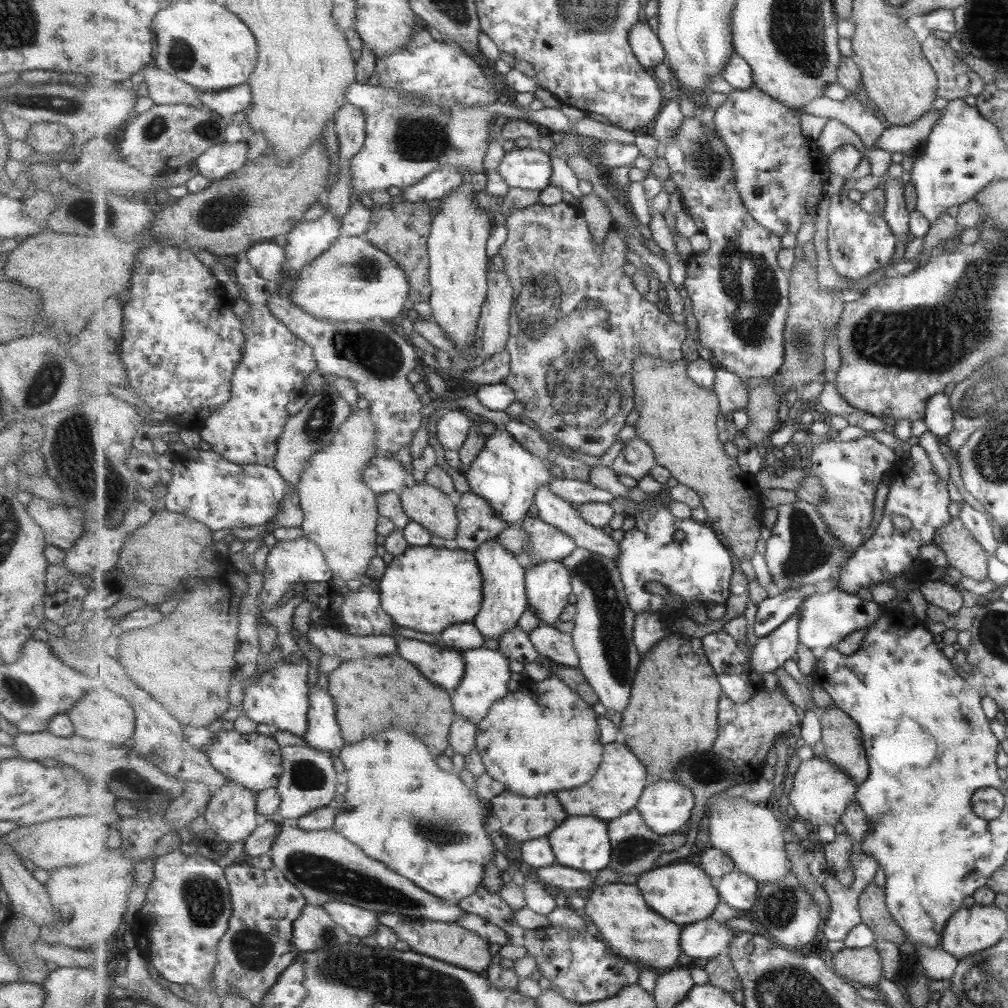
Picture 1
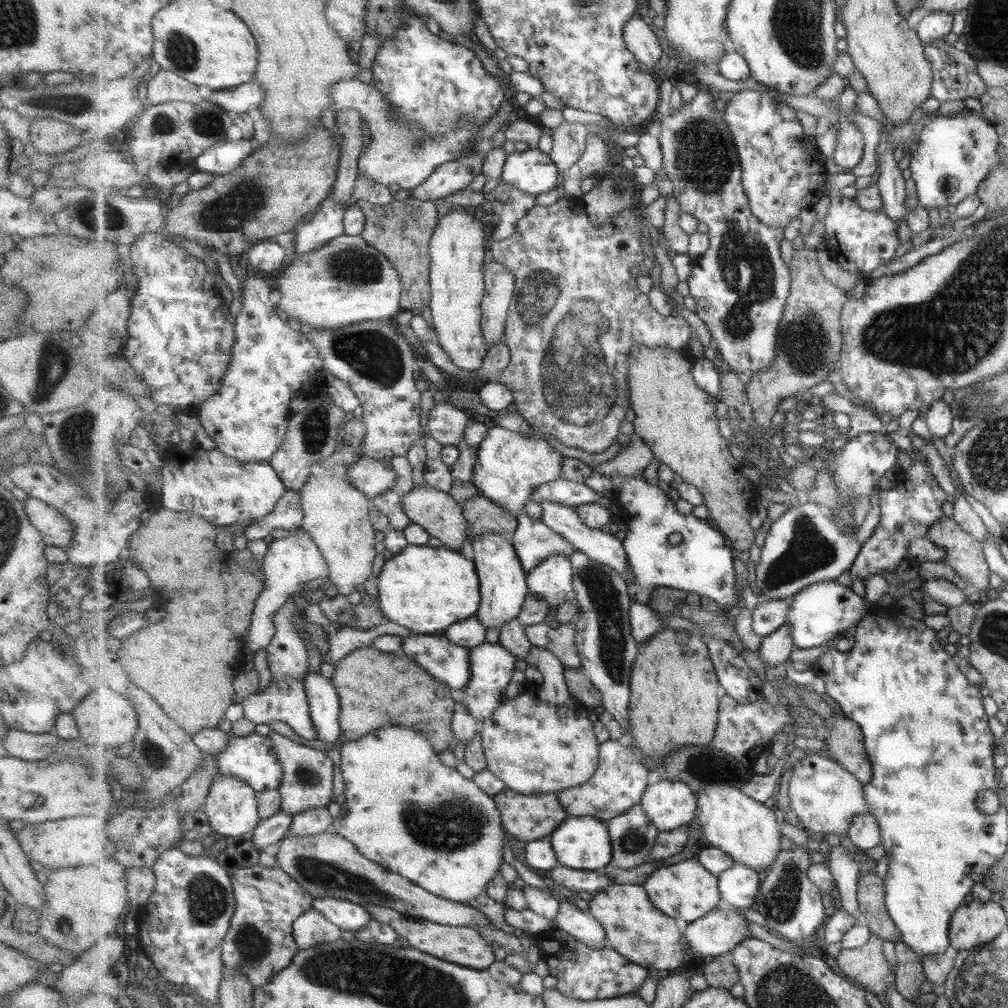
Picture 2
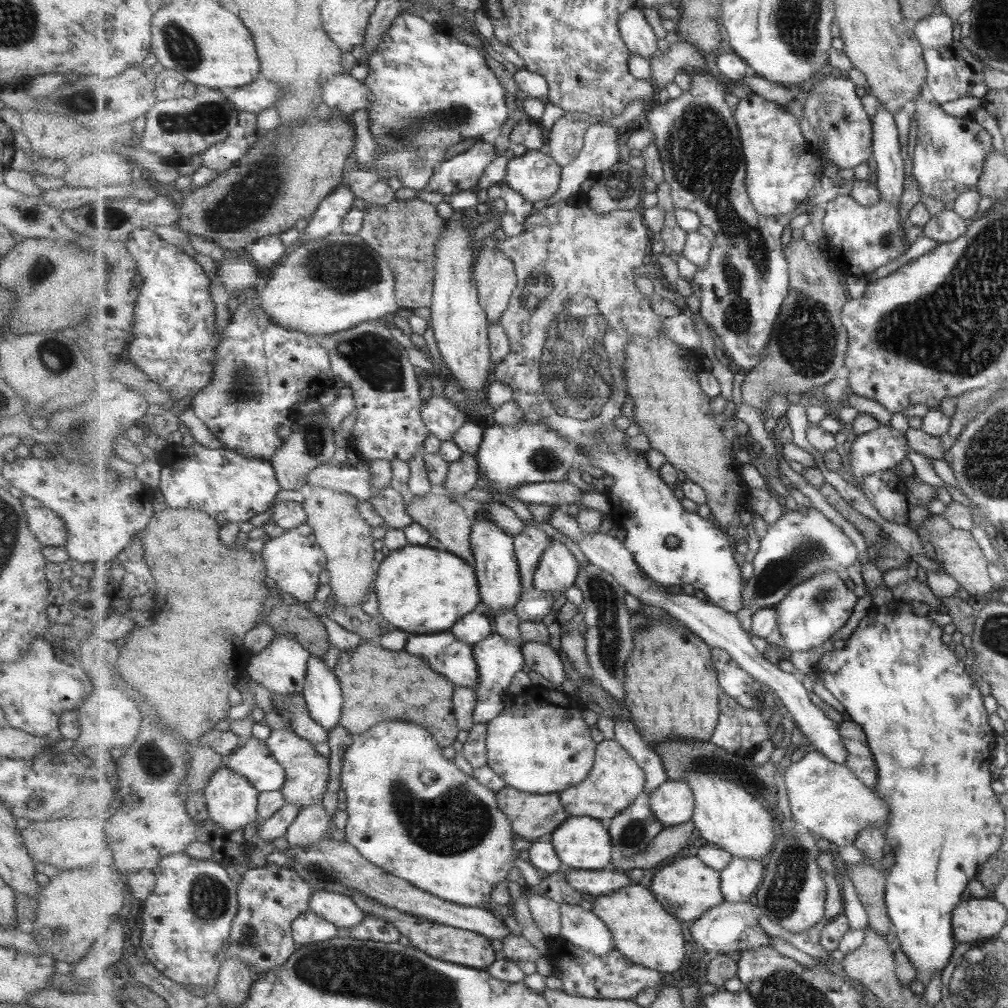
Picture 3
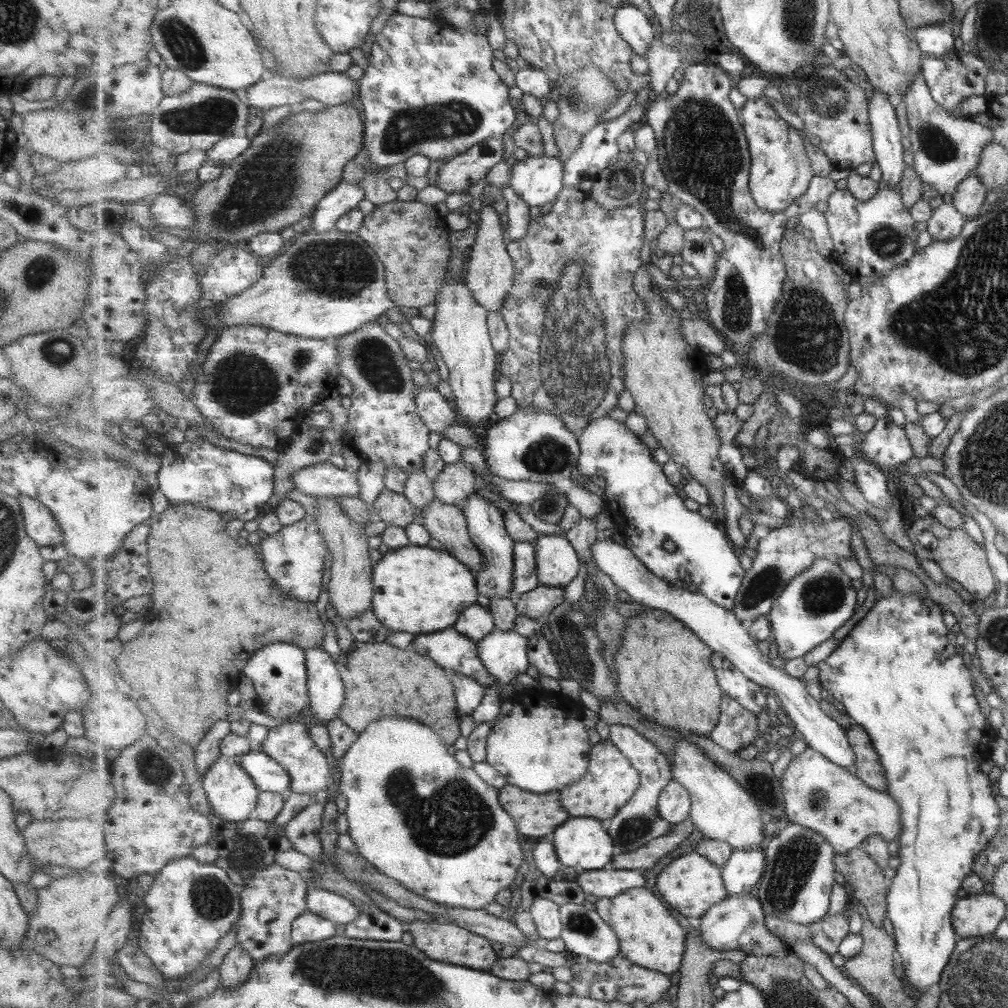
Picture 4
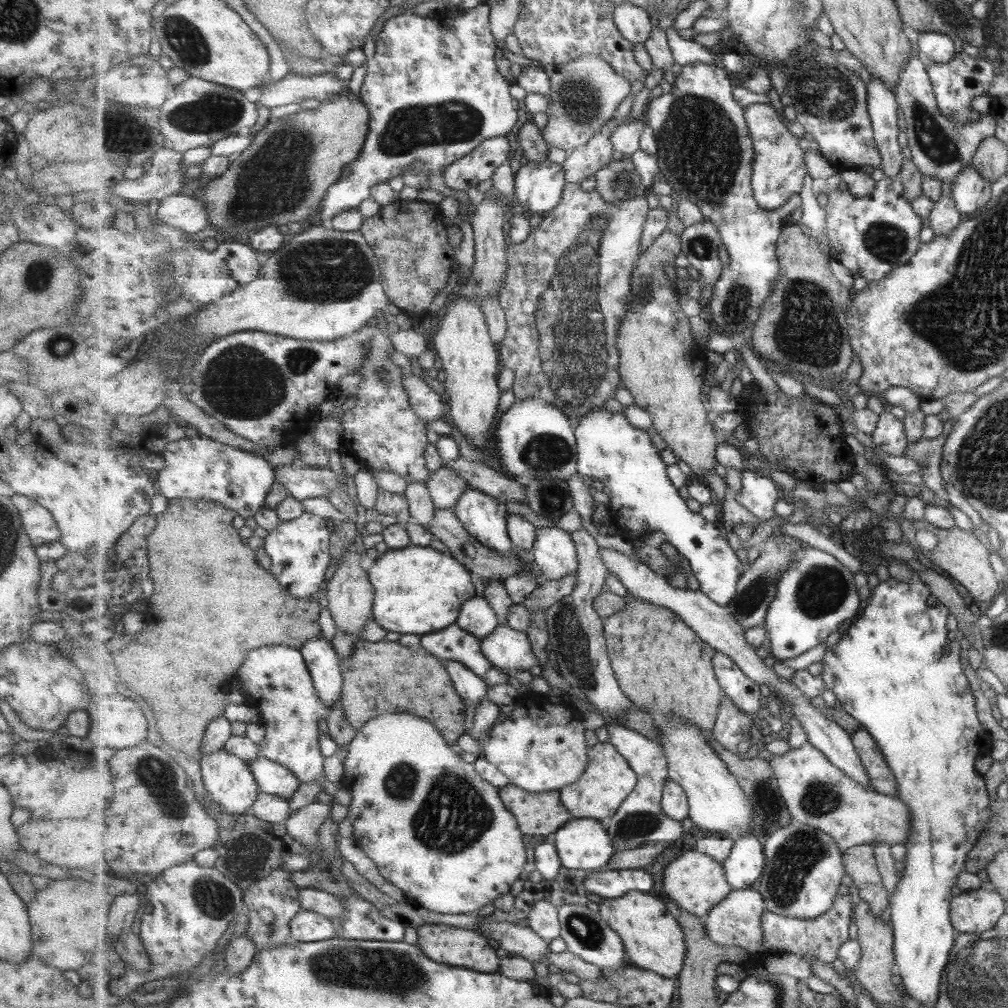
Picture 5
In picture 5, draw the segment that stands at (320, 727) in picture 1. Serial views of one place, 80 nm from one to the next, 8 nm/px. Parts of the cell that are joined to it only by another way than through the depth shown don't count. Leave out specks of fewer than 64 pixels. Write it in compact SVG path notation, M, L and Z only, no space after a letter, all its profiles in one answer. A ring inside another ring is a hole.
M323 636L313 638L300 651L314 678L319 698L322 698L330 711L333 708L332 704L343 699L344 674L340 666L341 659Z

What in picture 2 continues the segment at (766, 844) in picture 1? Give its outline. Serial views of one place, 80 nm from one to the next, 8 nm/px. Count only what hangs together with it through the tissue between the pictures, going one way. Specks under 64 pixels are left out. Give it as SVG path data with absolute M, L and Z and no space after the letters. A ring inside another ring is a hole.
M705 781L698 791L697 818L711 846L721 849L736 862L742 862L760 875L770 872L781 851L781 824L770 804L757 802L741 789Z

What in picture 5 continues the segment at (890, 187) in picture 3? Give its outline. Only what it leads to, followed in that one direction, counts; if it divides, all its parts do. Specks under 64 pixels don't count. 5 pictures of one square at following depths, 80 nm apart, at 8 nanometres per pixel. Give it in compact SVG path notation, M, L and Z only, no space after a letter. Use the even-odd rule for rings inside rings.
M870 76L868 84L868 110L874 126L874 139L882 153L881 170L886 177L898 179L903 156L899 147L899 102L894 89L889 89L879 77Z

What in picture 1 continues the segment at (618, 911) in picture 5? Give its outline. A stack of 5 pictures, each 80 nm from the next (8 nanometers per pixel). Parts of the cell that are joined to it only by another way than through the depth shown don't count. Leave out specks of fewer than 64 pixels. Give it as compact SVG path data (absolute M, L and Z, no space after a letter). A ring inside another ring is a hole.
M609 883L608 885L597 885L588 892L582 913L589 918L596 932L619 956L631 960L639 968L673 969L672 966L675 966L675 962L685 961L680 939L682 937L682 928L679 924L671 922L671 919L659 916L657 914L658 911L649 908L649 906L637 886L633 886L633 884Z

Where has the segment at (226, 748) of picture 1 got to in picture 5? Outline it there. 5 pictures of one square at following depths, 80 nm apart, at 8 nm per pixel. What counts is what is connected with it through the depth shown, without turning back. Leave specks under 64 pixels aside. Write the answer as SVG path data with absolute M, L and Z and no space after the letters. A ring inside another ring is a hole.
M259 755L251 759L249 763L260 790L266 794L290 801L301 786L300 779L294 771L278 762L273 762L270 758Z

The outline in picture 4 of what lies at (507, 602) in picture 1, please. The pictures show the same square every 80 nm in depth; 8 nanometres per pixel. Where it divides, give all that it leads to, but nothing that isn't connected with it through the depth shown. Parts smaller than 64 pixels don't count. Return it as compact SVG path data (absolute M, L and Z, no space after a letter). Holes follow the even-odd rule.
M475 492L470 496L468 502L463 506L465 518L470 532L471 539L485 557L484 565L476 576L479 593L491 600L491 598L514 598L513 597L513 573L515 573L515 554L514 548L516 542L508 534L503 519L503 511L491 502L477 495Z

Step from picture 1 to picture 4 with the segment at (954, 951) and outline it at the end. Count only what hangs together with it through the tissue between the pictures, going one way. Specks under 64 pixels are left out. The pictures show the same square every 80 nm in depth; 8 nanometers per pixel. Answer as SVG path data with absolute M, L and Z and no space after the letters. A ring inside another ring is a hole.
M993 894L961 897L950 910L950 922L957 938L991 934L1003 921L1003 901Z

